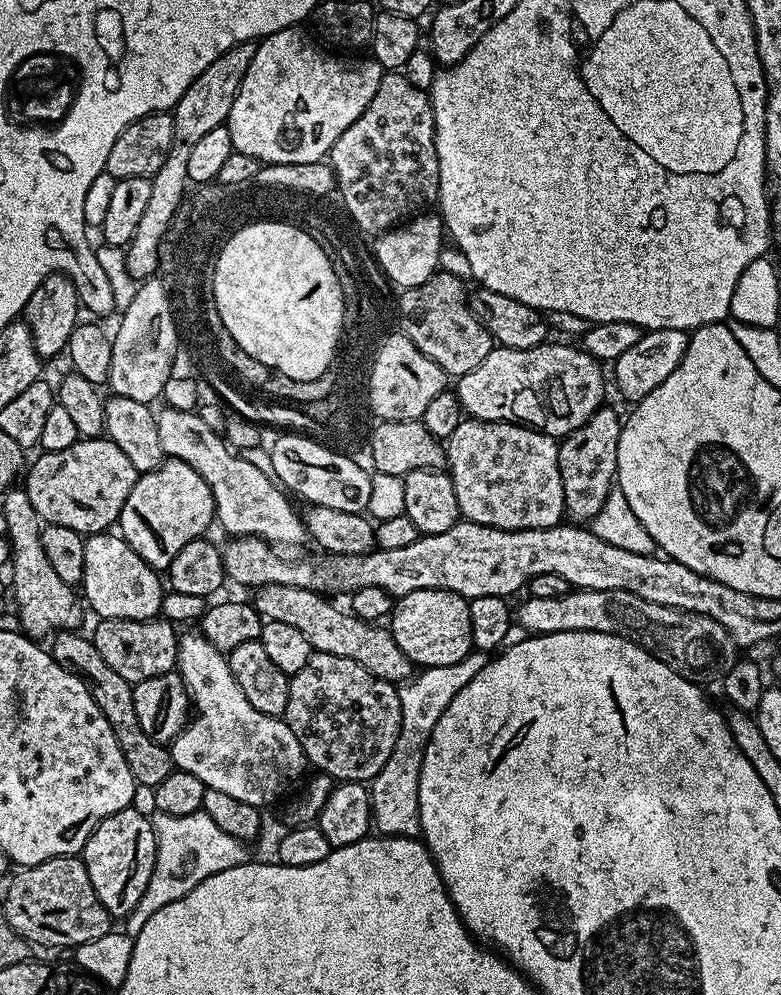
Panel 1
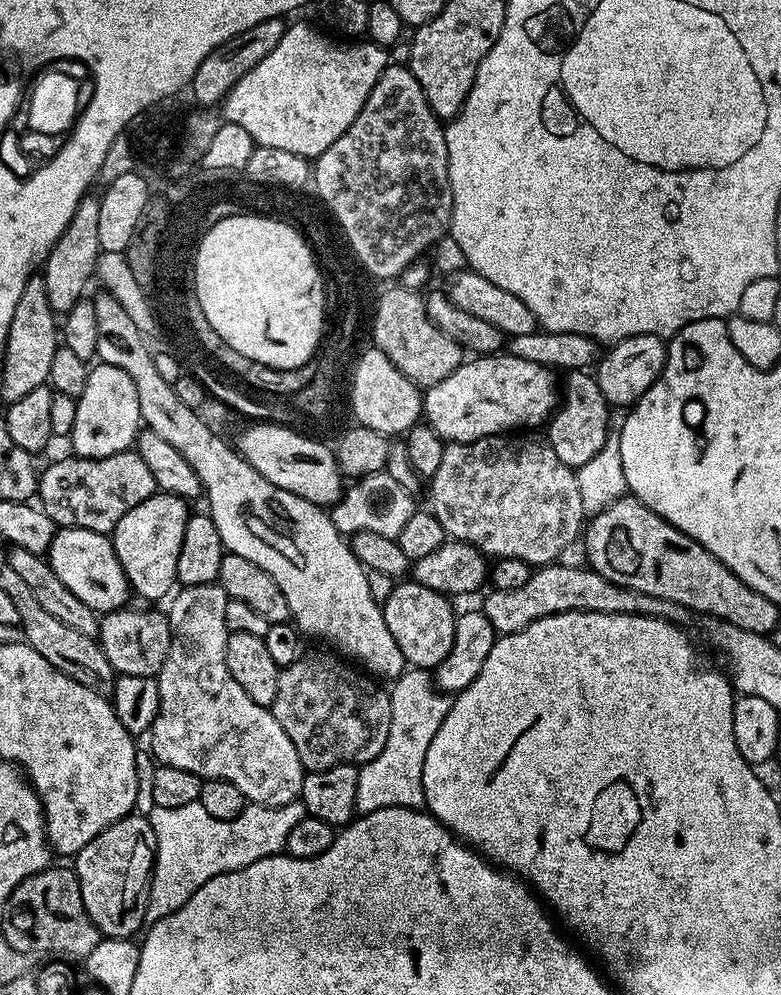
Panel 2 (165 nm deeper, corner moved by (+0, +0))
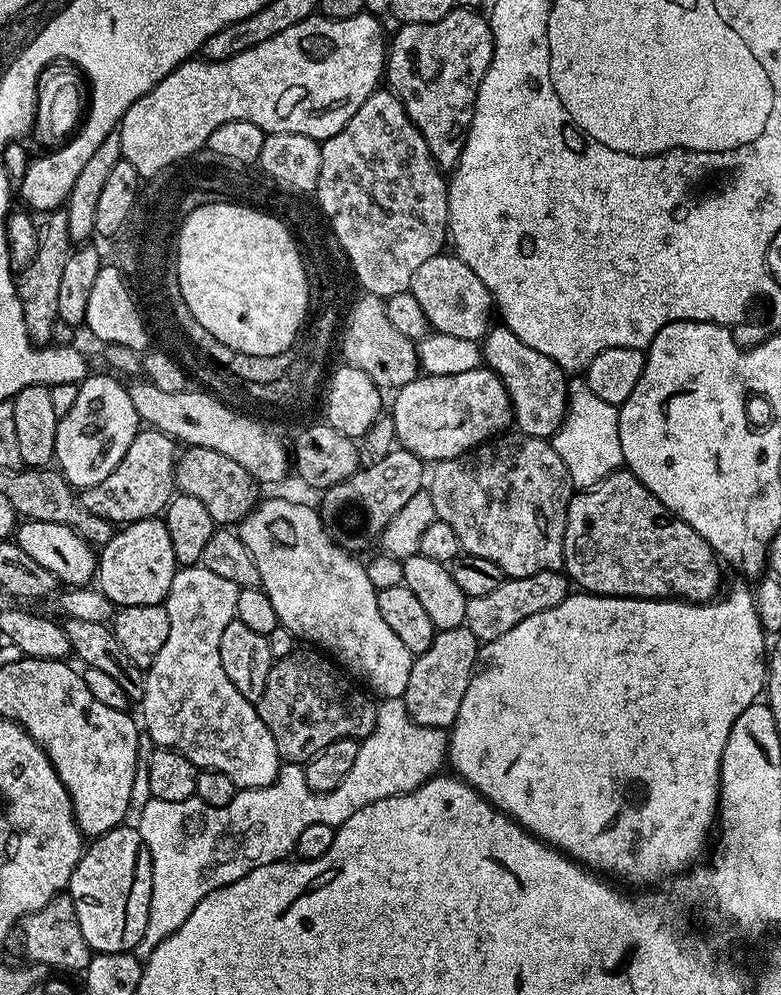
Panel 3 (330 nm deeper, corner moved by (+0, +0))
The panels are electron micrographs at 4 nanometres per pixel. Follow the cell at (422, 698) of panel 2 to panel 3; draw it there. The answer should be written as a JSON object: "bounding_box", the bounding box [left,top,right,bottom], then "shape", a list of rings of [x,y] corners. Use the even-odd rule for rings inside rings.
{"bounding_box":[135,699,449,958],"shape":[[[381,699],[376,705],[376,725],[369,736],[360,741],[358,759],[350,769],[350,774],[339,786],[329,792],[315,792],[306,786],[306,774],[299,764],[281,763],[280,773],[265,788],[246,788],[237,791],[232,801],[226,806],[215,808],[206,806],[206,802],[198,799],[182,802],[162,802],[150,799],[146,806],[138,812],[138,827],[152,859],[152,889],[150,890],[150,910],[146,918],[146,930],[136,943],[135,955],[147,958],[152,951],[170,934],[194,914],[194,906],[206,898],[214,890],[226,886],[230,882],[238,882],[252,868],[263,864],[278,864],[287,861],[296,851],[296,843],[306,826],[315,824],[331,824],[339,826],[350,818],[350,814],[358,814],[362,806],[370,806],[370,802],[378,802],[391,796],[405,796],[432,779],[445,767],[448,758],[449,733],[442,728],[422,726],[410,718],[403,699]]]}

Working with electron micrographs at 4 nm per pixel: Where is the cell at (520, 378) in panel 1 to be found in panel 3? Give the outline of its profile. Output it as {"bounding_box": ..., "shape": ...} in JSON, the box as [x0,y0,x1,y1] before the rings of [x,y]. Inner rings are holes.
{"bounding_box":[390,366,513,462],"shape":[[[487,366],[467,370],[466,374],[421,374],[406,386],[399,388],[395,396],[396,401],[390,408],[390,415],[394,418],[394,430],[399,447],[410,450],[425,462],[458,458],[462,453],[476,448],[486,440],[491,440],[493,436],[507,433],[513,423],[512,402],[506,386],[498,374],[494,374]]]}

